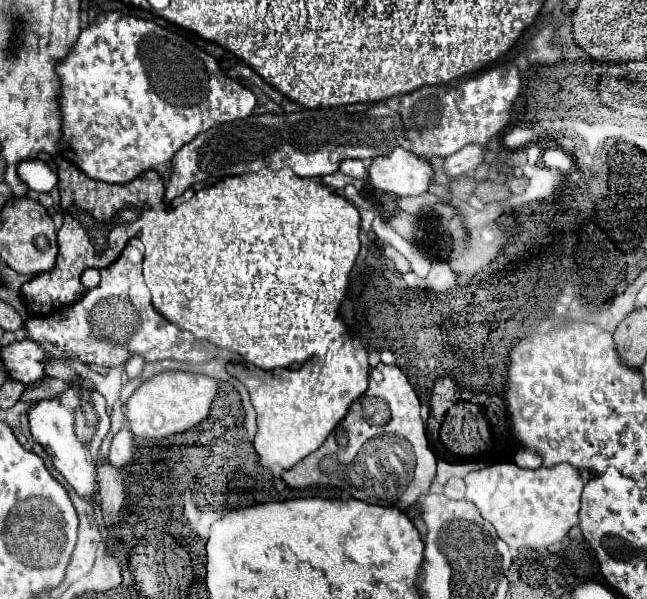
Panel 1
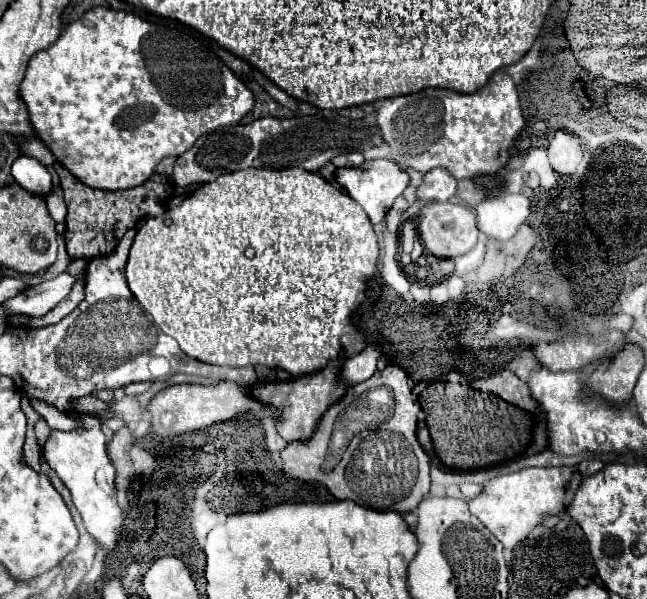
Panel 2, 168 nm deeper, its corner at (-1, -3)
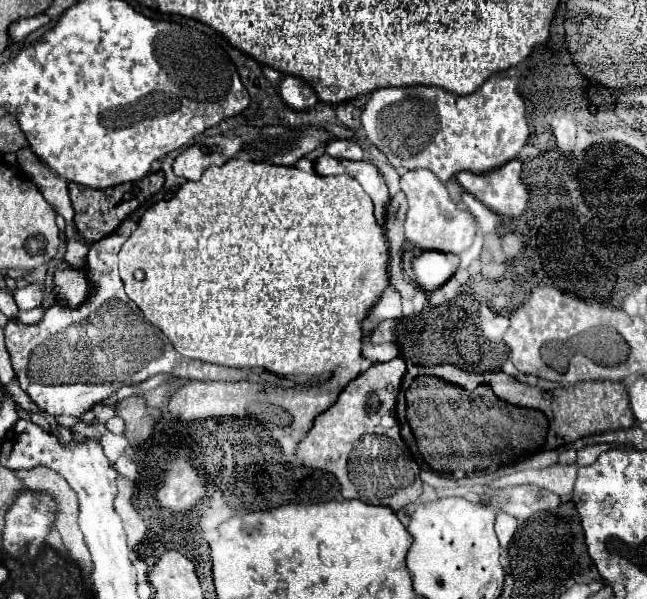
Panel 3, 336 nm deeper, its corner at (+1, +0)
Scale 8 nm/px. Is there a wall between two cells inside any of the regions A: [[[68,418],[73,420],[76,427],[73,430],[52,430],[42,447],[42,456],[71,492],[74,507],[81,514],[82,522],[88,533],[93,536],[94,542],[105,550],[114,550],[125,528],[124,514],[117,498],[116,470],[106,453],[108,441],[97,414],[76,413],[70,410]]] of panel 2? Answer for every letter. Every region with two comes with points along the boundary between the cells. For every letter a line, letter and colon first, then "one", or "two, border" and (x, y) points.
A: one

